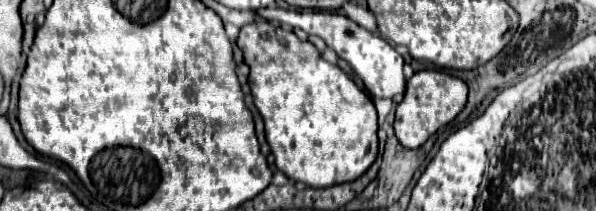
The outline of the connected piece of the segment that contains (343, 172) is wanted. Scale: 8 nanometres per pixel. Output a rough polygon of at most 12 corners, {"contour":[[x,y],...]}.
{"contour":[[240,28],[280,172],[310,188],[376,158],[374,102],[312,42]]}

